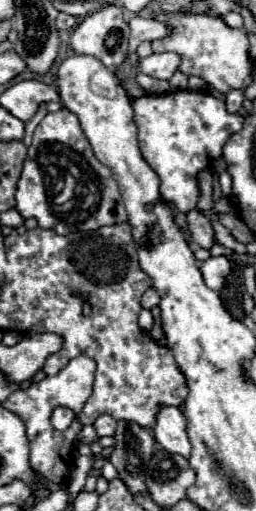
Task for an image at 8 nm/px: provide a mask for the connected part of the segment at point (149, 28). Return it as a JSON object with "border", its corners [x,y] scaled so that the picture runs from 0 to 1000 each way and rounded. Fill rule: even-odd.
{"border":[[[520,33],[496,45],[504,45],[504,57],[512,57],[504,104],[527,104],[535,88],[559,84],[559,80],[605,80],[605,76],[637,76],[637,68],[652,68],[652,53],[637,53],[637,45],[605,45],[598,37]]]}

